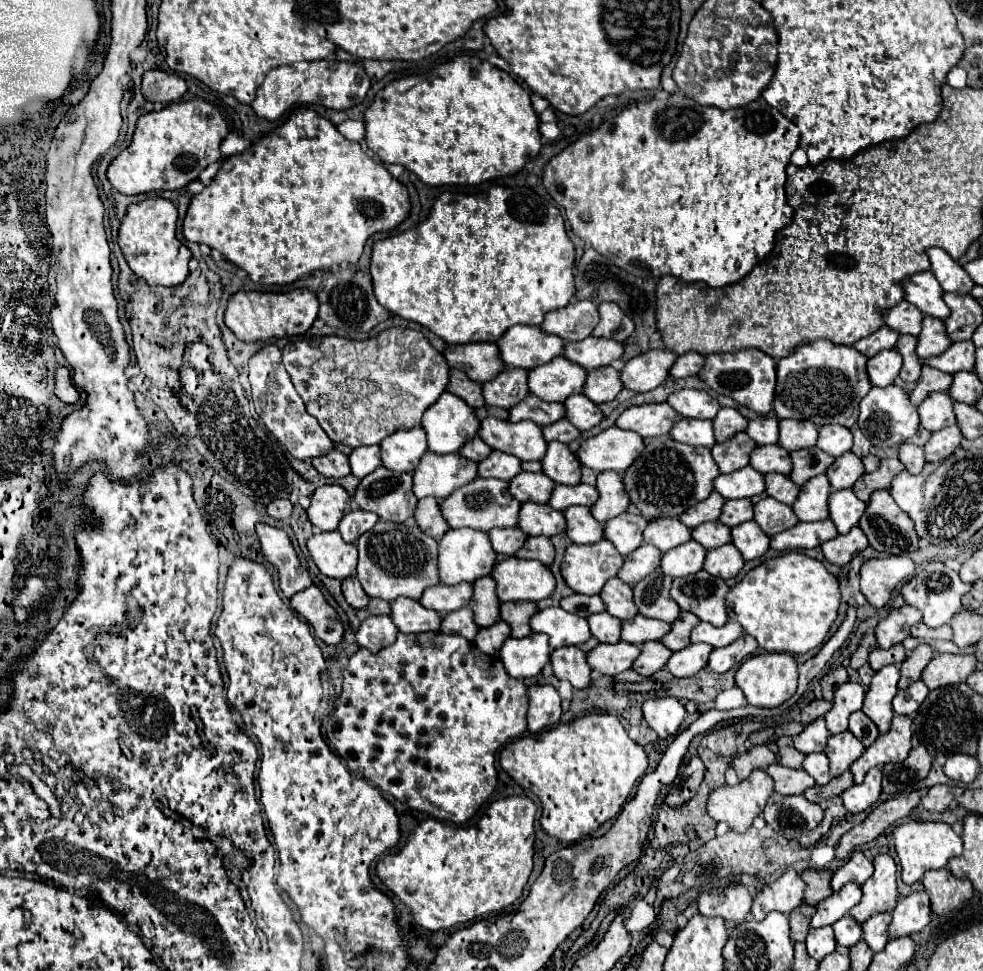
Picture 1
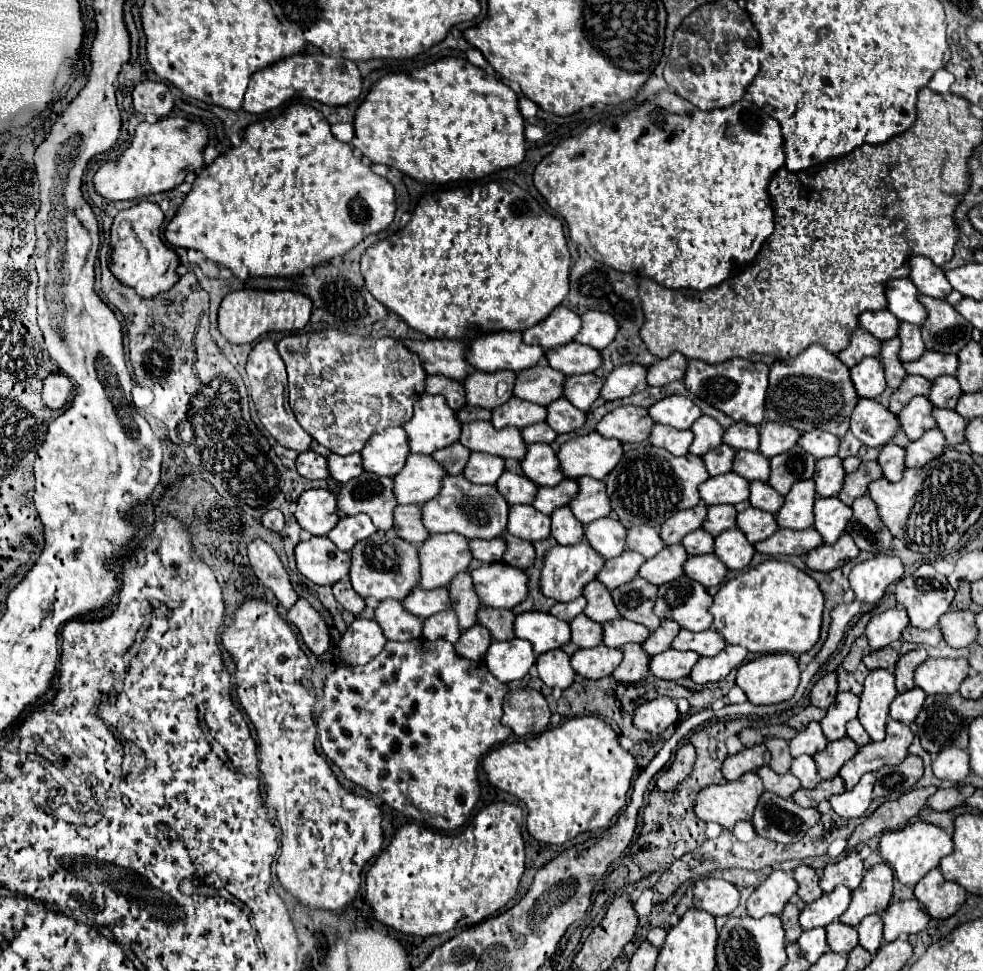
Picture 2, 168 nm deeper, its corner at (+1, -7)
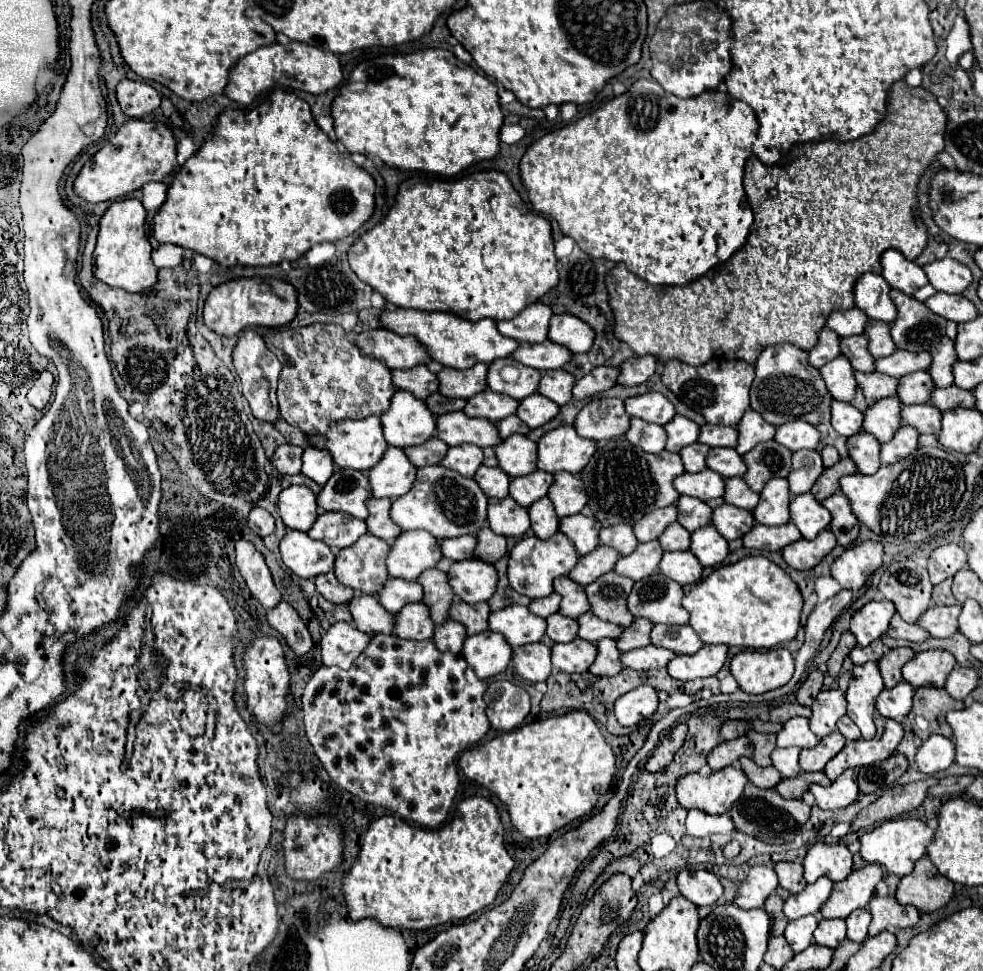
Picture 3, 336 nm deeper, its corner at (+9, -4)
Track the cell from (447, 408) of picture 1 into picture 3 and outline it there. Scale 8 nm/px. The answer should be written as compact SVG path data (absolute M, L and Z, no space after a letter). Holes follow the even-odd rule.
M394 391L390 407L380 415L384 439L394 447L410 447L424 443L436 433L436 419L422 399L414 399L408 391Z

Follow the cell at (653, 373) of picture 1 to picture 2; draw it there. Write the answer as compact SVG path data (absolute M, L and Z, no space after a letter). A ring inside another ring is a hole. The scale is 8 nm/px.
M626 364L626 366L614 368L608 374L600 396L604 400L620 400L636 392L642 392L648 388L646 374L648 374L648 366L642 366L642 364Z

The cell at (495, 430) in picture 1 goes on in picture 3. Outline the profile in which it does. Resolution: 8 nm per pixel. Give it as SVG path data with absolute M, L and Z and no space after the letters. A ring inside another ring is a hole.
M452 411L436 417L436 437L446 445L462 445L472 443L478 447L494 447L502 439L498 439L498 431L494 423L480 417L468 417L462 411Z

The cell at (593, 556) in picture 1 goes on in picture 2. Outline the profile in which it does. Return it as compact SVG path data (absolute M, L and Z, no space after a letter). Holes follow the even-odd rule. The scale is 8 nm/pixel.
M588 542L574 544L574 546L554 546L544 556L540 588L544 596L554 598L556 602L572 602L584 594L586 584L596 580L602 568L604 568L604 558Z

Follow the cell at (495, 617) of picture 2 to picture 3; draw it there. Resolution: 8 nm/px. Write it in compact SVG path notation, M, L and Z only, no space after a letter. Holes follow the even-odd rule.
M454 599L448 611L448 617L452 617L454 621L462 623L466 627L466 635L474 635L478 631L486 631L486 619L490 615L488 603L476 603L476 605L468 605L462 603L460 599Z

